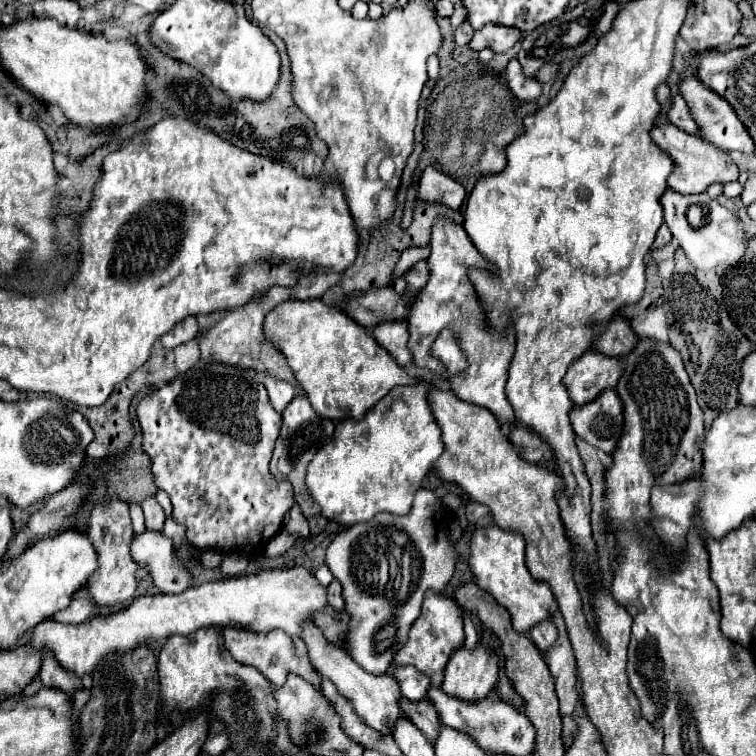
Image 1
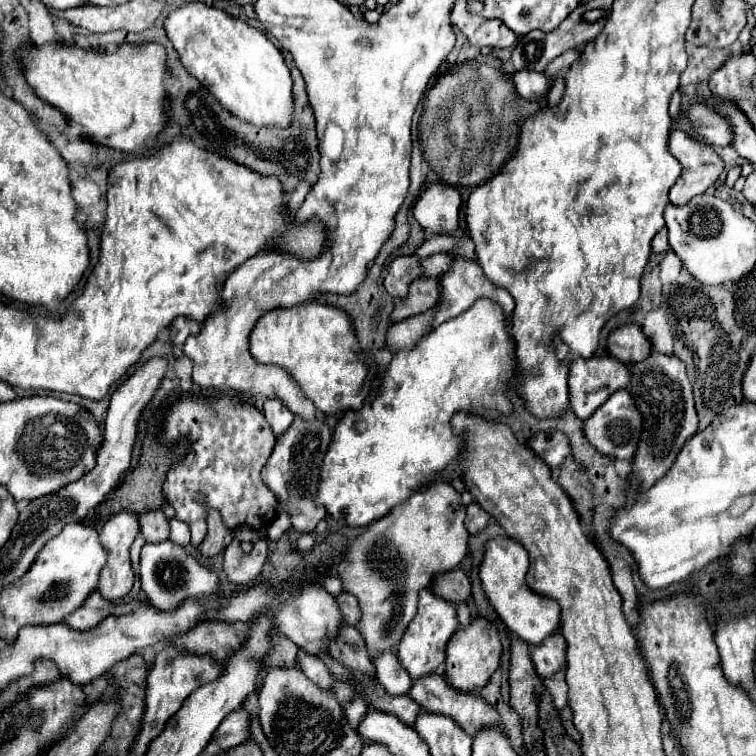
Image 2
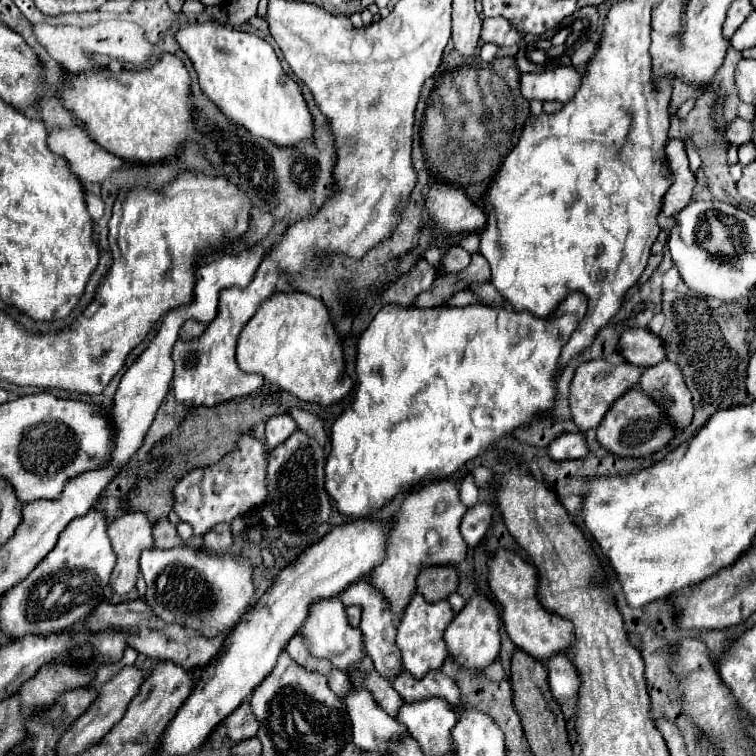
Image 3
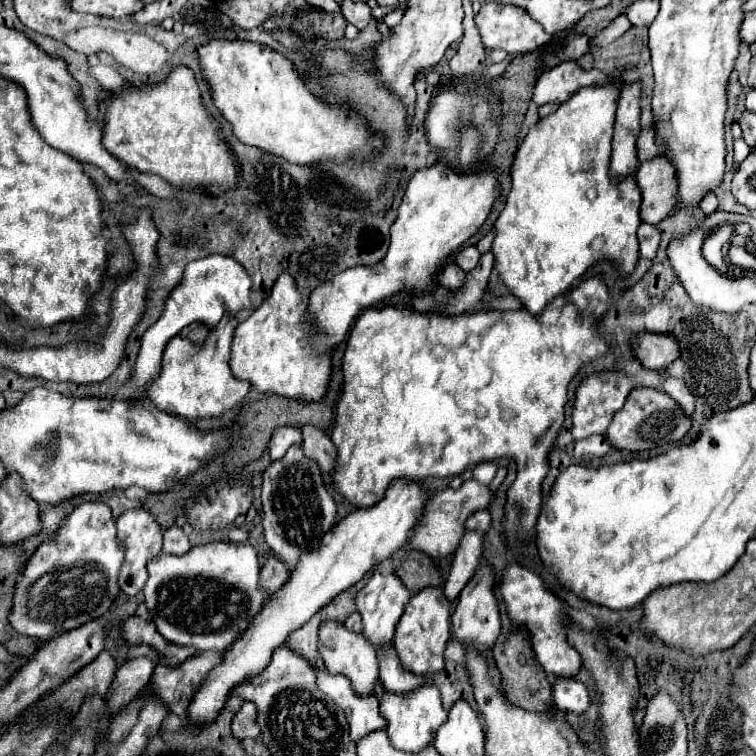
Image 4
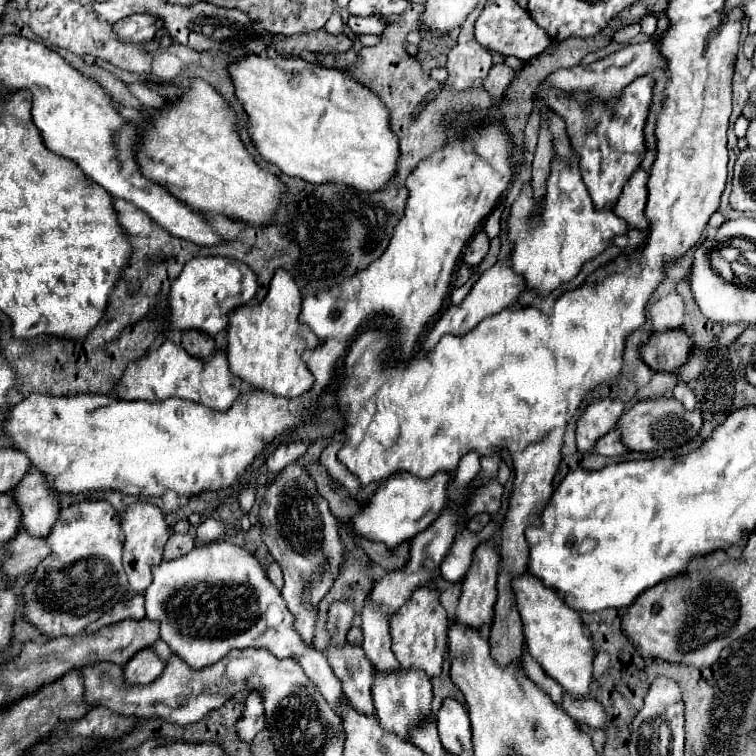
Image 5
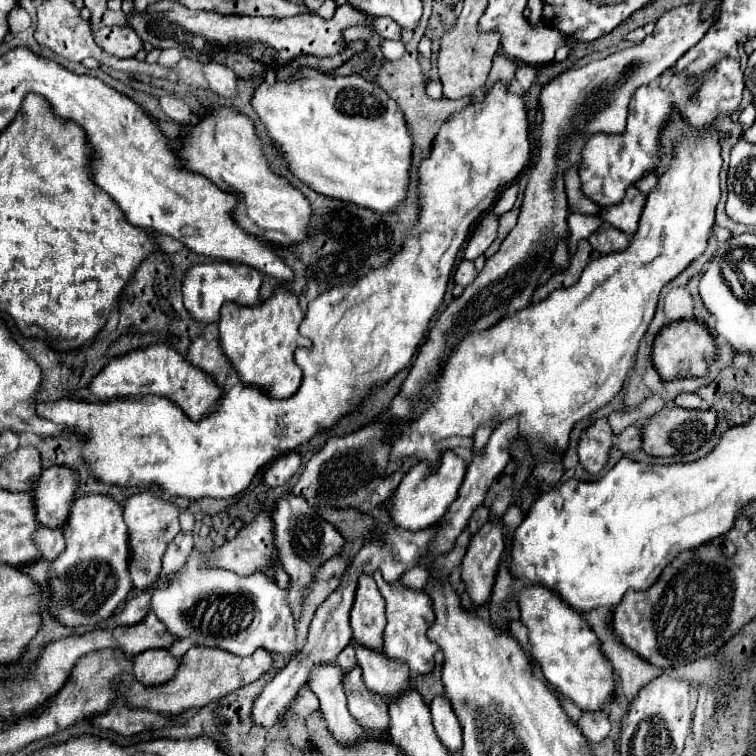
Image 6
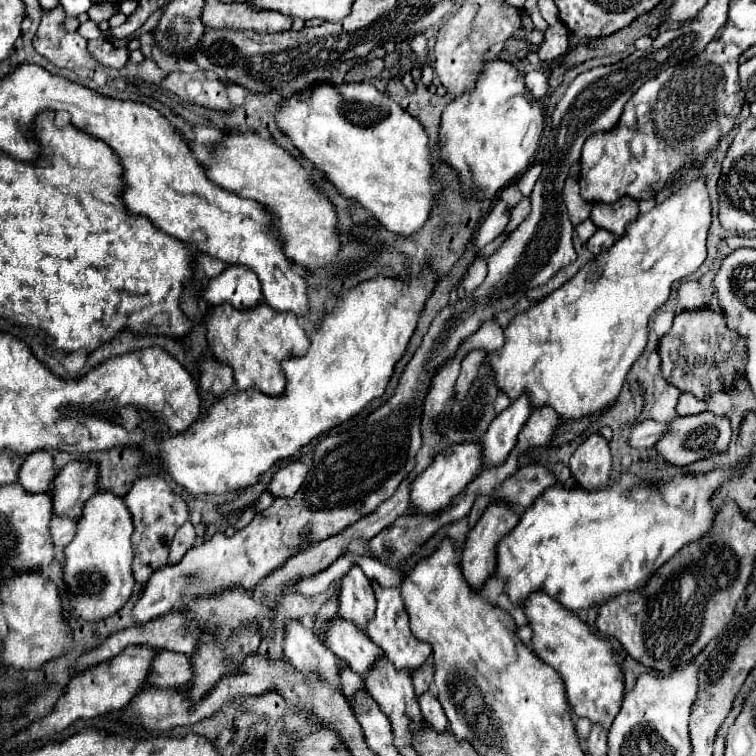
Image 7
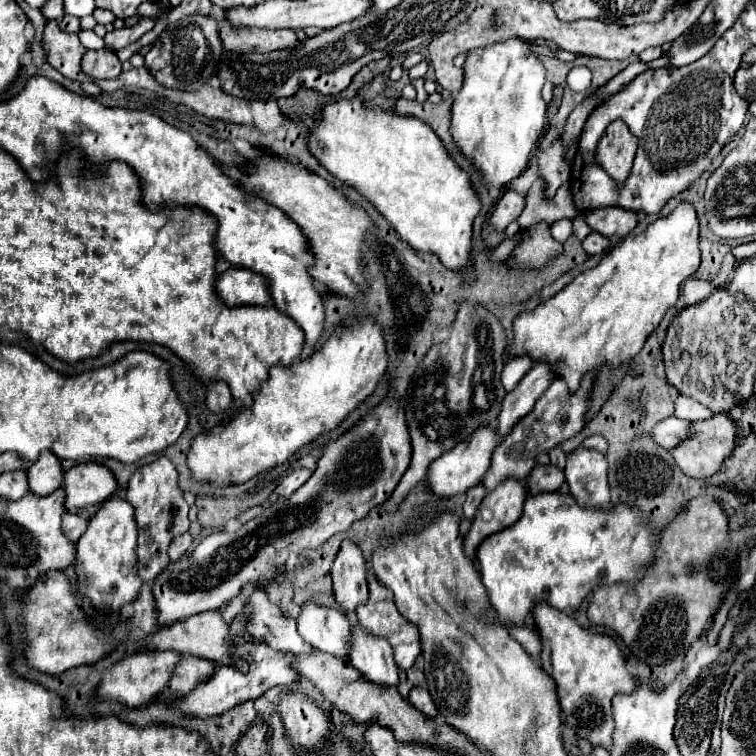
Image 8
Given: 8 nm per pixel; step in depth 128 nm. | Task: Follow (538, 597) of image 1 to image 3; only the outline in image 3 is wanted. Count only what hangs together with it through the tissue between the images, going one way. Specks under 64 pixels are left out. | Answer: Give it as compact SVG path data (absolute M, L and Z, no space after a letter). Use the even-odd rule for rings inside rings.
M500 550L490 560L490 590L498 604L502 606L502 622L510 636L510 640L524 652L528 652L534 660L550 660L556 654L568 654L574 644L574 630L570 622L558 618L544 610L538 598L538 574L536 568L530 566L524 558L514 552Z

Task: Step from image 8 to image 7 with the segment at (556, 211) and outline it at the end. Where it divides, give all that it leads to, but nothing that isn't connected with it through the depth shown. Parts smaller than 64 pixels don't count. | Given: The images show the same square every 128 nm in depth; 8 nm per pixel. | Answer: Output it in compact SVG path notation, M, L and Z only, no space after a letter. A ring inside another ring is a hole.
M566 178L562 196L564 196L564 204L566 204L566 210L568 210L570 222L574 226L588 218L588 214L592 210L592 204L588 204L588 202L584 202L580 198L580 194L578 194L578 180L576 178ZM522 198L520 204L516 204L514 210L512 210L512 218L510 218L510 224L508 224L506 232L512 232L528 214L530 214L530 198Z

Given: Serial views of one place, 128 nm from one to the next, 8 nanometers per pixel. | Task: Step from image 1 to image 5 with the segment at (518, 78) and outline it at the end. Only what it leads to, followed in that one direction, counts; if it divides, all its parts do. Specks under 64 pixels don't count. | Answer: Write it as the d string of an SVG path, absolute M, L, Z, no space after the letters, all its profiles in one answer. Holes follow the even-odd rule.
M642 76L636 78L626 90L622 92L622 98L614 108L606 108L602 104L590 104L590 114L592 118L586 120L582 110L582 102L566 98L558 94L556 90L544 90L542 98L544 102L566 120L566 130L568 138L572 142L572 148L578 154L578 166L582 172L582 180L586 184L586 190L598 210L602 208L612 208L628 178L640 168L640 162L644 160L646 154L646 142L644 142L644 126L646 118L650 112L652 104L652 94L654 94L654 78L652 76Z

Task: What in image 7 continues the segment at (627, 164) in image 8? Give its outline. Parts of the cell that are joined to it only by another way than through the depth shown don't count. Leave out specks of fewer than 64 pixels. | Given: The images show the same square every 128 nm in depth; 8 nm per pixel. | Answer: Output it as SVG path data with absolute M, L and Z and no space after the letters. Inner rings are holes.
M618 198L614 204L596 204L590 212L590 220L594 222L596 228L608 230L616 236L624 234L624 228L634 222L638 216L638 202L632 198Z

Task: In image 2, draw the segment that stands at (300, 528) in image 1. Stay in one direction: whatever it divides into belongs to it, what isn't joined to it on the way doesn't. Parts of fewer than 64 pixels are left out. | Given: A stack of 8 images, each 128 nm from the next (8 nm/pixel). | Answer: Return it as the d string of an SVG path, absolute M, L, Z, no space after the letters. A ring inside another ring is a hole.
M280 512L267 526L267 536L272 540L278 540L285 532L291 529L290 517L285 512Z

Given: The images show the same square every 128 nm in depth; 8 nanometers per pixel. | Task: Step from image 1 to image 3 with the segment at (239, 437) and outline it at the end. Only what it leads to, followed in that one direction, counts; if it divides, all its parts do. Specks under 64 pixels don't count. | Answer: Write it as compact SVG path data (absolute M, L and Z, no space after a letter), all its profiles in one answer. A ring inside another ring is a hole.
M246 434L234 452L226 454L220 462L208 468L188 472L174 488L174 512L182 522L188 522L194 536L204 536L216 524L230 524L236 516L244 516L250 508L262 506L266 490L266 446L254 436Z

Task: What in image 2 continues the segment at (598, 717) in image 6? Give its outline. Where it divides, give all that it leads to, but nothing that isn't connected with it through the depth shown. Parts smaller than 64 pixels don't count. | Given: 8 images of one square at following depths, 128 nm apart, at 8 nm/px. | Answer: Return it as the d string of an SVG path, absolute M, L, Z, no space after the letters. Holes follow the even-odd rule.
M552 634L542 646L530 648L530 658L536 666L538 678L546 680L556 676L566 666L566 642L562 634Z

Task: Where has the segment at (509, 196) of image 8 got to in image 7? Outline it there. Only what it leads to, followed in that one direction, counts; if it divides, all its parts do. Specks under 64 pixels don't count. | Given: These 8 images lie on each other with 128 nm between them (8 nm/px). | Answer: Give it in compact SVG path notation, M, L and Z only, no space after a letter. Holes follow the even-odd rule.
M498 200L494 204L488 218L482 222L482 226L478 230L478 236L476 236L478 248L484 248L488 242L492 242L496 236L500 236L506 230L506 226L510 222L510 212L512 212L512 208L504 200Z

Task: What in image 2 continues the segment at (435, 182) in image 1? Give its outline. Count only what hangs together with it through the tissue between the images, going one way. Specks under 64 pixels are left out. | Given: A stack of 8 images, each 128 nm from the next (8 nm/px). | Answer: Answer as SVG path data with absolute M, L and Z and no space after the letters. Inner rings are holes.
M430 184L414 204L414 218L432 236L452 236L458 228L460 194L446 184Z

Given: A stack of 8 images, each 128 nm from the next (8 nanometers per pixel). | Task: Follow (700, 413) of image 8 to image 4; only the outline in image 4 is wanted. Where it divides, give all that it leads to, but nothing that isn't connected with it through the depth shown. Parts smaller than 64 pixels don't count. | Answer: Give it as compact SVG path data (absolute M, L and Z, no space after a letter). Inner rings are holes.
M668 378L668 380L664 382L664 392L666 392L668 396L672 396L672 398L682 406L682 410L684 410L686 414L692 414L692 412L694 412L694 396L690 394L690 390L686 388L686 384L684 384L682 380L678 380L678 378Z

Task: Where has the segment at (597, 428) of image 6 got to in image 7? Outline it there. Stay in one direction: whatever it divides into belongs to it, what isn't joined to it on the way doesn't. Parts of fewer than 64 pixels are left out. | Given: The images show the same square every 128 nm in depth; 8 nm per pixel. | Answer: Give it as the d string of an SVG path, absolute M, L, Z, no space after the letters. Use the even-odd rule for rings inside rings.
M598 434L586 438L570 458L570 472L580 488L586 492L606 488L610 484L610 470L610 448L608 442Z

